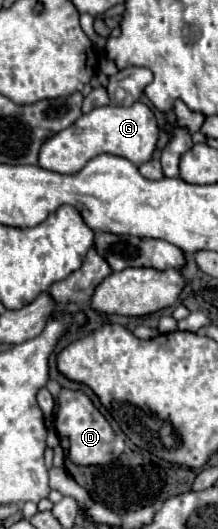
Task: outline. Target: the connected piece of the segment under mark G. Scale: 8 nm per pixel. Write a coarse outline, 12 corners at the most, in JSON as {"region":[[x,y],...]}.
{"region":[[144,102],[102,106],[46,140],[38,164],[76,174],[98,154],[140,166],[160,130]]}

